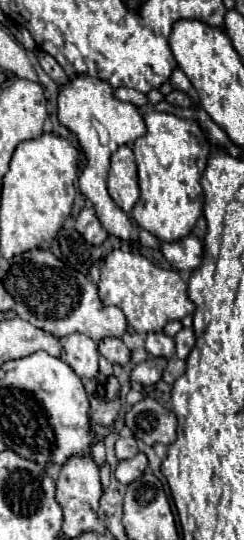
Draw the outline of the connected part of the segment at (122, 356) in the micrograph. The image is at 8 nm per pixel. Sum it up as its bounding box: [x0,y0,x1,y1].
[99,336,131,366]

